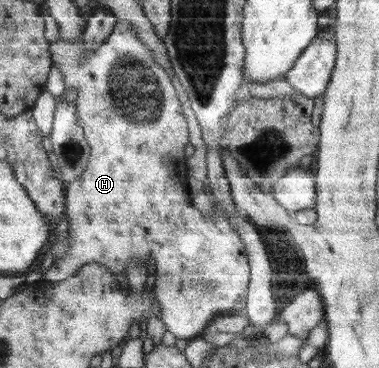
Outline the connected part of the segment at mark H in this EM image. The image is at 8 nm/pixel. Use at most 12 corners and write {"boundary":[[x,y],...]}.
{"boundary":[[129,20],[52,61],[92,155],[66,187],[86,263],[154,268],[187,342],[248,295],[248,247],[187,182],[189,123]]}

